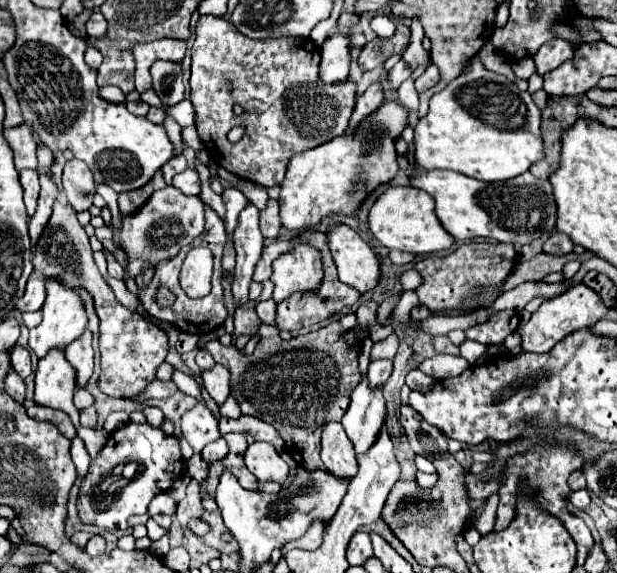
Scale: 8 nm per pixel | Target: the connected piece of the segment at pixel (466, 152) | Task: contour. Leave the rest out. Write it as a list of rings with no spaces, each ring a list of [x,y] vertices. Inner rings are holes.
[[[476,55],[466,73],[458,75],[444,91],[432,95],[430,111],[416,125],[414,161],[424,169],[452,169],[480,181],[506,181],[544,157],[540,135],[540,109],[528,91],[520,91],[508,77],[488,71]]]

